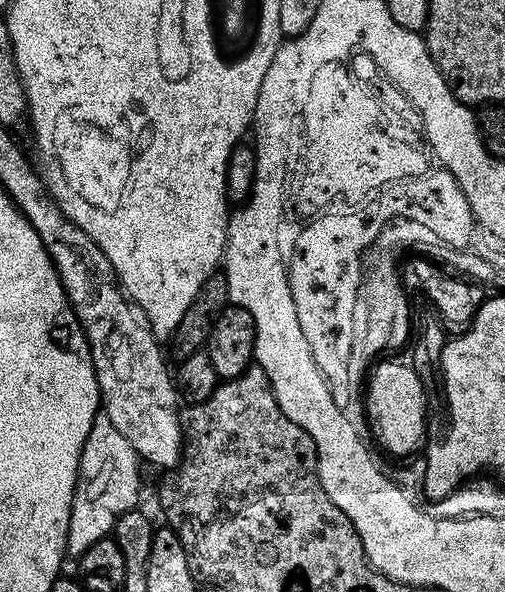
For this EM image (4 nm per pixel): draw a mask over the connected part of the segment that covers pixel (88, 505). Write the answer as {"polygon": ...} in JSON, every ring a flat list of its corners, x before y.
{"polygon":[[99,412,94,418,92,432,82,449,78,465,78,483,74,489,74,503,70,506,70,531,66,548,71,555,82,554,96,540,107,537,113,531,116,520,124,512,135,509,138,502,138,453,112,428,112,420]]}

